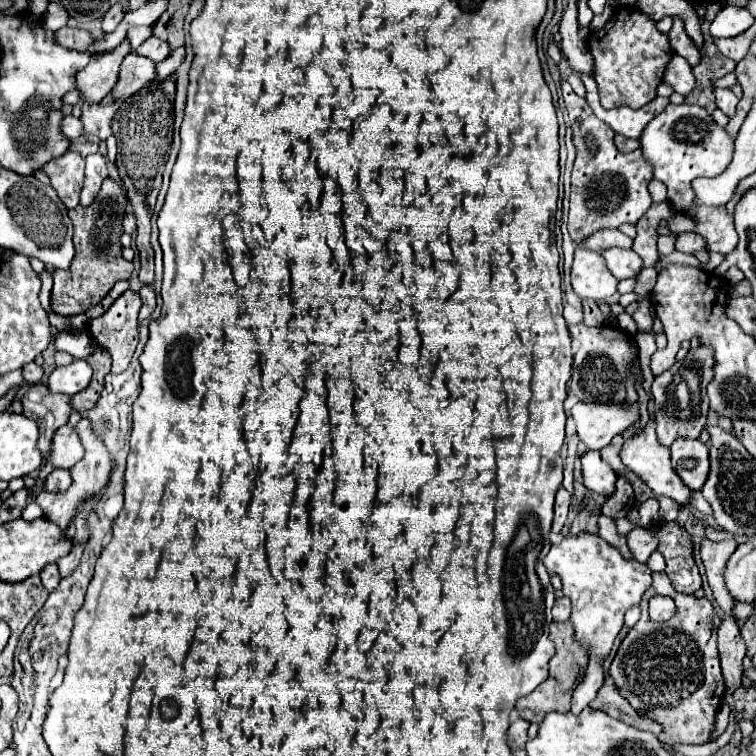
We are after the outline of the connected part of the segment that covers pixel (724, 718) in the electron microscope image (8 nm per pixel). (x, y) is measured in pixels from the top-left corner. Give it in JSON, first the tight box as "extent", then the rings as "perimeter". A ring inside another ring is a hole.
{"extent":[712,702,730,738],"perimeter":[[[724,702],[724,704],[722,704],[722,710],[716,714],[716,732],[712,734],[712,738],[718,738],[718,736],[726,730],[726,726],[728,726],[728,716],[730,716],[730,708],[728,708],[728,704]]]}

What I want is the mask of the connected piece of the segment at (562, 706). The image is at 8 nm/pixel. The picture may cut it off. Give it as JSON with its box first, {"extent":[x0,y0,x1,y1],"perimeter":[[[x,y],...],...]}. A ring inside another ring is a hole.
{"extent":[516,620,588,724],"perimeter":[[[570,620],[566,622],[552,622],[550,624],[550,640],[556,644],[556,654],[550,660],[550,674],[548,678],[526,698],[520,698],[516,702],[518,714],[534,724],[540,724],[548,712],[568,712],[570,710],[570,698],[582,676],[586,674],[588,666],[588,650],[582,646],[574,636],[574,626]]]}

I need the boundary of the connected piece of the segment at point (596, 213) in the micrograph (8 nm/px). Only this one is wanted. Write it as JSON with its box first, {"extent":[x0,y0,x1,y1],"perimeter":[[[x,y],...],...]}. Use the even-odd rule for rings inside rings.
{"extent":[562,80,652,242],"perimeter":[[[562,80],[562,100],[568,110],[568,122],[572,128],[572,142],[576,146],[576,160],[572,170],[572,194],[570,194],[570,214],[568,232],[574,242],[582,242],[590,234],[602,228],[618,228],[620,224],[636,224],[640,216],[650,208],[652,198],[648,194],[648,182],[652,180],[652,166],[642,156],[642,150],[630,154],[618,152],[614,146],[614,130],[598,120],[588,106],[588,102],[576,96],[566,80]],[[592,132],[598,144],[598,152],[590,154],[584,144],[584,134]]]}

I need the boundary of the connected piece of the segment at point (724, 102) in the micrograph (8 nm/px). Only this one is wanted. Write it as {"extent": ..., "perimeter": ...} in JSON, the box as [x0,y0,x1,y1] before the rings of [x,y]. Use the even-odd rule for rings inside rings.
{"extent":[714,88,738,116],"perimeter":[[[716,88],[714,90],[714,96],[716,96],[716,106],[724,112],[724,114],[728,114],[728,116],[734,116],[734,112],[736,112],[736,104],[738,104],[738,98],[734,96],[734,92],[732,90],[728,90],[728,88]]]}

